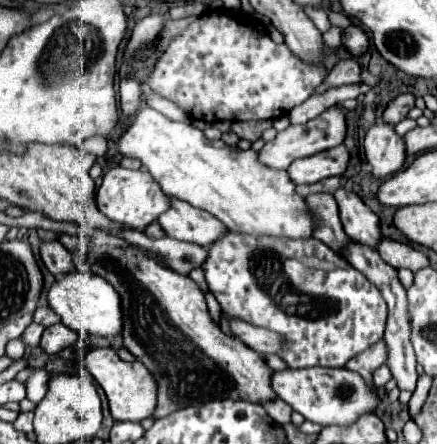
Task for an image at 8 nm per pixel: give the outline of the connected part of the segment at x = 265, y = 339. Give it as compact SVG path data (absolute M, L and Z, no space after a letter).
M224 314L224 318L230 322L232 334L236 334L248 348L256 350L258 354L276 354L278 346L282 346L282 338L278 338L278 334L274 334L266 328L248 324L230 314Z

